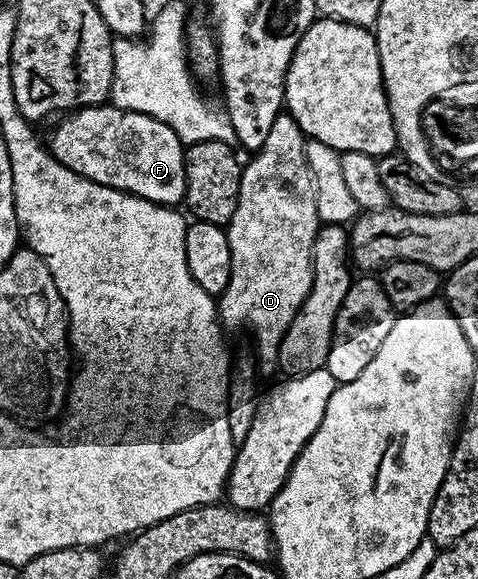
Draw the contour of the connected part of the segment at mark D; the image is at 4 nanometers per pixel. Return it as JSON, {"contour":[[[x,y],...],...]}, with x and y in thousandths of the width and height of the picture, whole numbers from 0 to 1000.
{"contour":[[[590,192],[573,206],[573,219],[565,219],[565,226],[556,231],[556,247],[548,247],[548,254],[533,259],[531,268],[502,294],[502,321],[498,323],[498,351],[490,358],[490,371],[477,380],[473,401],[477,418],[481,420],[481,489],[473,496],[473,503],[460,508],[456,515],[456,546],[460,560],[471,570],[477,568],[513,568],[515,573],[527,575],[527,582],[536,587],[533,615],[546,625],[575,625],[584,613],[586,594],[598,579],[600,568],[609,561],[609,554],[623,544],[626,534],[632,530],[644,506],[651,503],[653,489],[653,434],[661,420],[661,404],[667,401],[674,383],[665,371],[665,344],[661,342],[661,311],[644,287],[640,275],[640,261],[636,252],[640,238],[634,226],[623,219],[623,212],[609,202],[600,192]]]}

